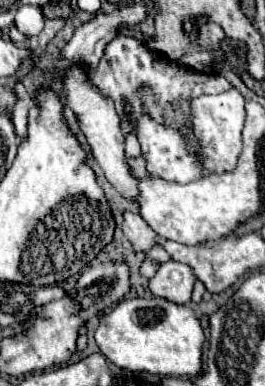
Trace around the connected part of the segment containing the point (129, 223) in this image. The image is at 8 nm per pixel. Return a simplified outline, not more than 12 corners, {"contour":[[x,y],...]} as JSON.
{"contour":[[123,211],[123,235],[135,251],[159,245],[139,213]]}

